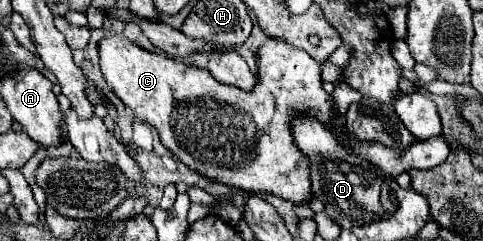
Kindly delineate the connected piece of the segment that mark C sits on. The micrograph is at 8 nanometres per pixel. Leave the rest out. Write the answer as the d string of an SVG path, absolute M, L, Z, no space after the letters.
M107 35L103 41L99 41L99 65L105 81L125 103L125 107L129 107L137 119L153 125L161 143L189 169L229 187L239 187L243 191L263 191L301 205L313 199L309 161L293 145L289 135L289 121L293 115L309 115L335 131L337 113L331 95L321 89L321 63L315 63L303 49L289 47L277 39L267 41L269 43L261 45L257 53L267 53L269 59L263 59L263 65L259 65L257 85L251 93L215 81L207 69L191 67L167 55L145 51L123 35Z

